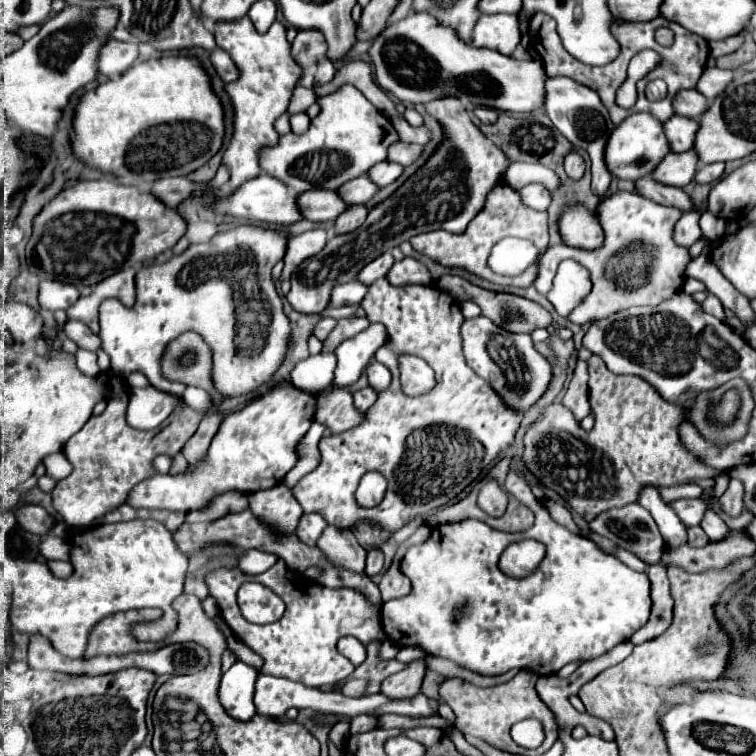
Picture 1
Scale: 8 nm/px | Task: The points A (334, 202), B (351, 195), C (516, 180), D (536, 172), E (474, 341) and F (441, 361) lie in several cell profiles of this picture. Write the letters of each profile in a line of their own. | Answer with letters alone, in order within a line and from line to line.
A
B
C D
E
F

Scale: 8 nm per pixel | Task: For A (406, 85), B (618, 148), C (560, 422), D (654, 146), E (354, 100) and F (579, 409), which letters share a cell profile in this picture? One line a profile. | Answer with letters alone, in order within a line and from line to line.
A
B D
C
E
F

